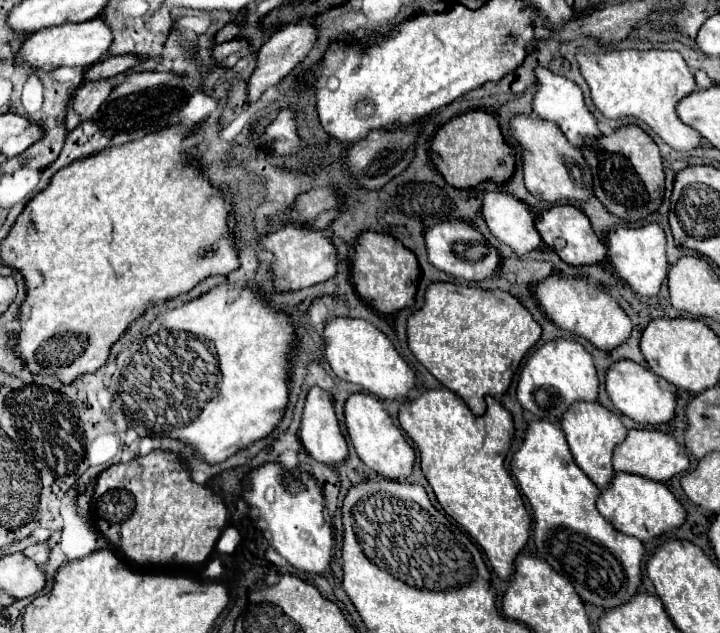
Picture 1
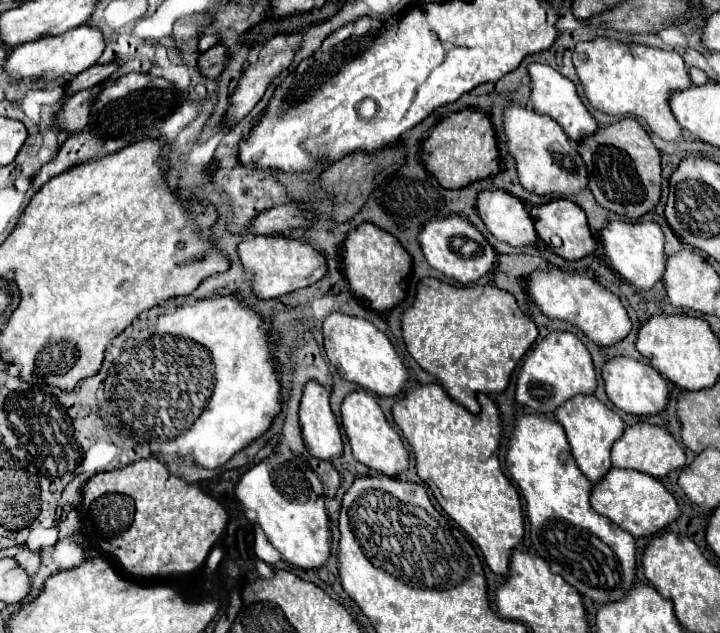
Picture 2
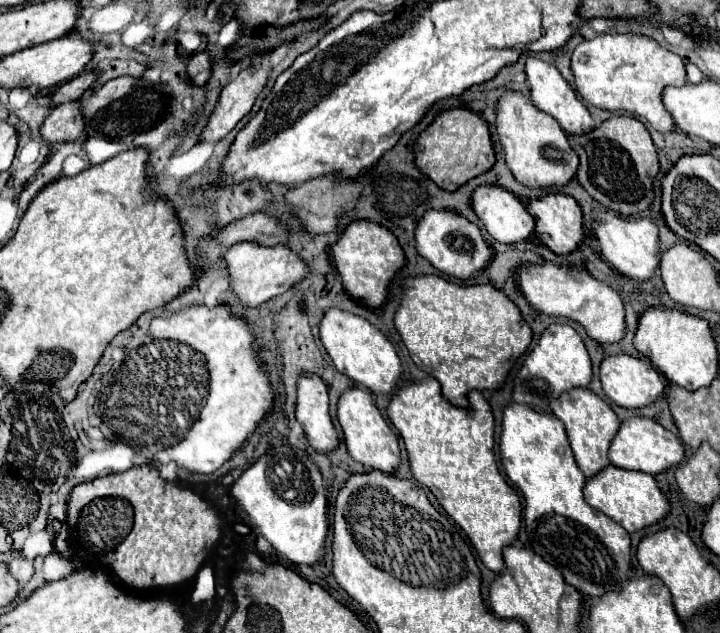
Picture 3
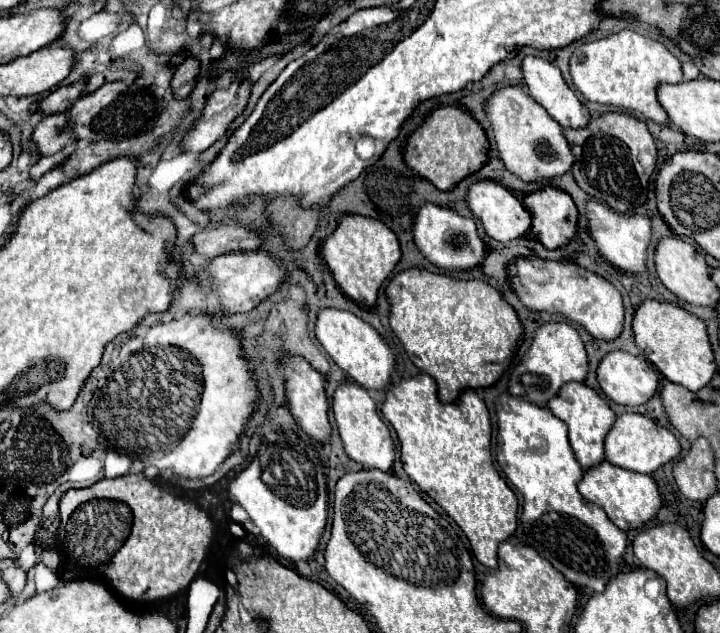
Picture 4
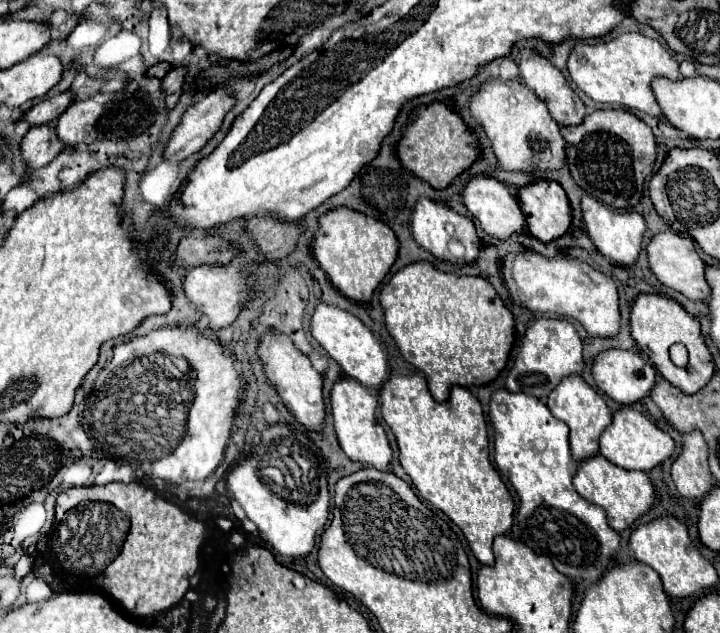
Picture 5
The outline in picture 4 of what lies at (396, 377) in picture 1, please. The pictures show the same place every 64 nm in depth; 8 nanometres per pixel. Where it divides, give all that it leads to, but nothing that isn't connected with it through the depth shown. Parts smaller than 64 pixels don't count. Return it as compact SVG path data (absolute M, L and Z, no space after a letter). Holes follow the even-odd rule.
M322 308L318 310L314 332L316 332L318 342L328 352L328 356L350 376L350 380L358 382L360 386L368 390L388 388L390 374L394 368L394 354L370 324L366 324L352 312L336 310L336 308Z

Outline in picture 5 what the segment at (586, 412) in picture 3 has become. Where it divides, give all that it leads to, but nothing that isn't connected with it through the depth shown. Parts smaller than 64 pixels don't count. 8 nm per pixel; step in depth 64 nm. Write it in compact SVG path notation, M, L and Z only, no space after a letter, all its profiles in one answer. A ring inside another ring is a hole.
M566 376L560 380L560 384L552 390L552 394L548 396L548 402L546 406L550 408L550 412L568 424L570 428L570 452L572 452L572 458L576 462L592 456L592 454L598 454L598 438L602 434L602 430L610 424L612 420L612 412L610 408L606 406L604 398L594 390L590 388L582 376Z

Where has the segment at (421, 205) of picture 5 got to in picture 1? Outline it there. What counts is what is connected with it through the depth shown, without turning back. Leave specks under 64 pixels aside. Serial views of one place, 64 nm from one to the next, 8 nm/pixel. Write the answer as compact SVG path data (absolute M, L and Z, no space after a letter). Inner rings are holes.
M458 220L440 222L426 230L424 240L426 240L428 262L432 266L436 266L438 270L442 270L454 278L462 278L466 282L480 282L484 278L492 276L500 264L498 250L476 228L468 226L466 222L458 222Z

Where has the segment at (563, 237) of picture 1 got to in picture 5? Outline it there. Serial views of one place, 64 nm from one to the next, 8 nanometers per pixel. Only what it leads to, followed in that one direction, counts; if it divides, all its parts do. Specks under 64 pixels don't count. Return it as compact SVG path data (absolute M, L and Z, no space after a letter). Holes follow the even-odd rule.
M536 180L518 190L518 200L526 226L534 238L550 242L568 230L572 212L560 184L552 180Z

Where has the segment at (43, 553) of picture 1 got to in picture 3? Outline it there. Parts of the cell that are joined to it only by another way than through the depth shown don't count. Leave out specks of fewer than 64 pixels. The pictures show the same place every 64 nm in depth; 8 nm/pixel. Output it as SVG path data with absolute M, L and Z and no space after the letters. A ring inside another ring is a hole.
M14 558L8 566L10 566L10 574L12 574L16 580L20 580L20 582L18 582L20 586L24 586L24 584L32 578L32 574L34 574L32 562L28 562L28 560L24 560L24 558Z

